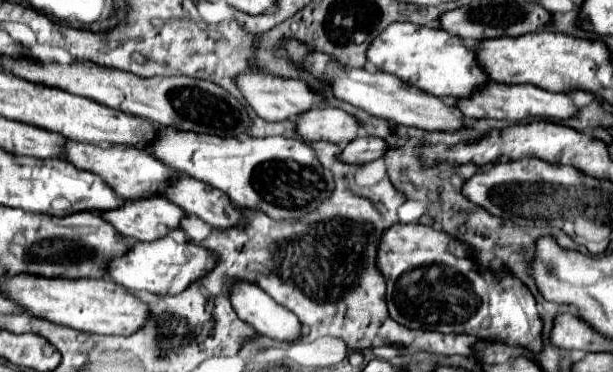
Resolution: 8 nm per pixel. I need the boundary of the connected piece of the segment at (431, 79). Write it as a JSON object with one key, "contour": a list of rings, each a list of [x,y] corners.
{"contour":[[[393,23],[383,29],[381,35],[377,35],[369,45],[367,61],[377,69],[399,77],[407,85],[443,99],[461,99],[487,83],[487,77],[477,65],[473,51],[467,49],[459,37],[453,37],[443,29],[431,29],[413,23]]]}

